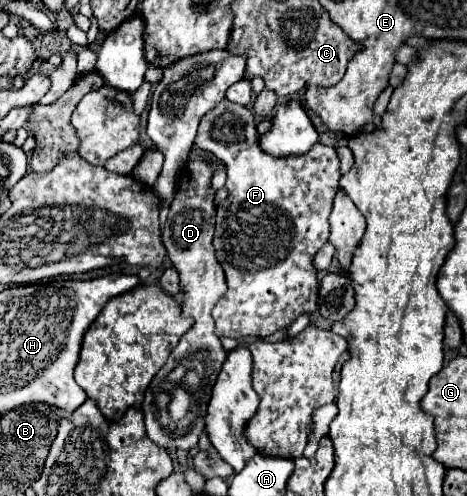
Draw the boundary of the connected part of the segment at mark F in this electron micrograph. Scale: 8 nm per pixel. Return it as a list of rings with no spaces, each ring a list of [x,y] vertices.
[[[223,99],[215,109],[211,109],[211,113],[205,113],[203,119],[201,119],[201,125],[199,125],[199,133],[195,137],[195,145],[199,149],[207,149],[211,151],[217,159],[221,159],[227,167],[227,189],[229,189],[229,197],[217,207],[217,223],[215,223],[215,239],[213,239],[213,245],[215,245],[215,251],[217,251],[217,259],[221,263],[221,267],[225,269],[225,275],[227,275],[227,293],[215,303],[215,309],[213,309],[213,319],[215,319],[215,333],[219,337],[233,337],[233,339],[239,339],[239,337],[247,337],[247,335],[253,335],[253,337],[267,337],[271,333],[275,333],[277,329],[285,329],[287,325],[291,325],[291,321],[295,321],[295,317],[299,317],[301,313],[313,313],[315,311],[315,303],[317,303],[317,271],[313,269],[313,257],[315,253],[323,247],[323,243],[329,239],[329,213],[331,213],[331,207],[333,207],[333,197],[335,193],[339,191],[339,179],[341,179],[341,169],[339,169],[339,157],[335,153],[333,147],[327,147],[327,145],[321,145],[321,143],[315,143],[311,147],[309,153],[305,155],[291,155],[291,157],[271,157],[269,153],[265,153],[259,145],[259,135],[257,135],[257,129],[255,129],[255,117],[253,113],[243,107],[243,105],[237,105],[237,103],[229,103],[227,99]]]

